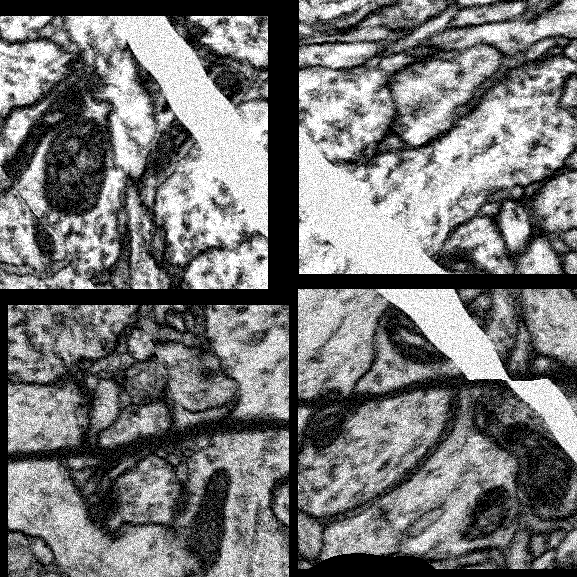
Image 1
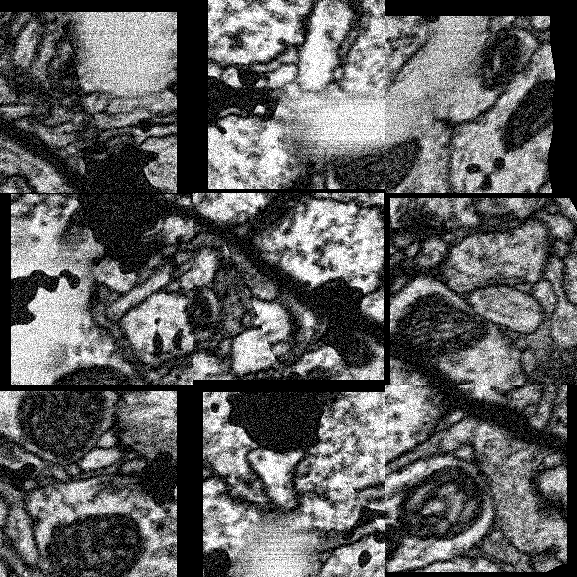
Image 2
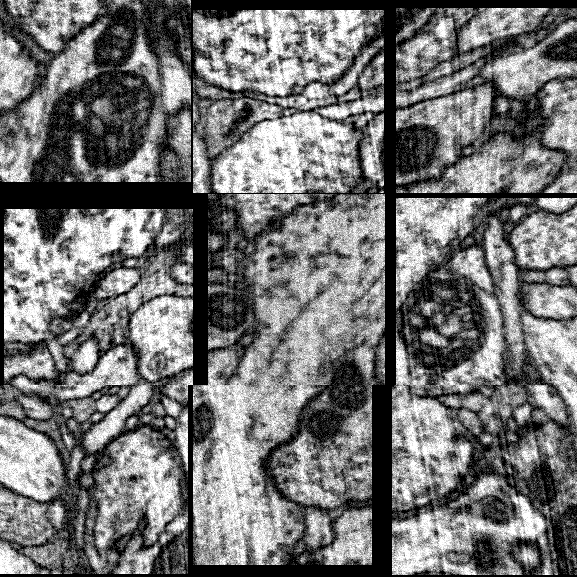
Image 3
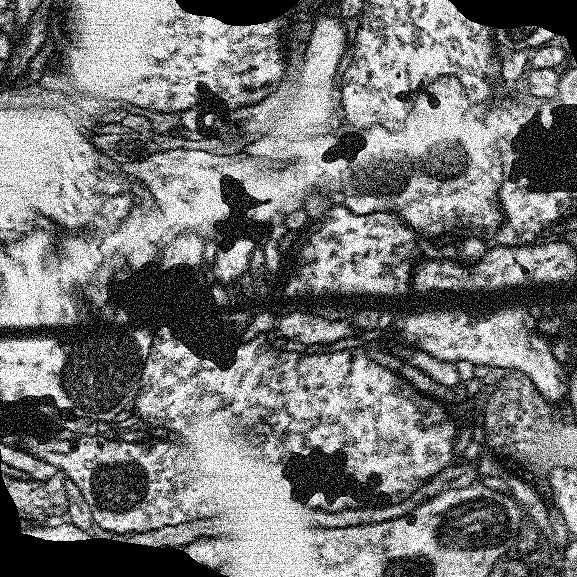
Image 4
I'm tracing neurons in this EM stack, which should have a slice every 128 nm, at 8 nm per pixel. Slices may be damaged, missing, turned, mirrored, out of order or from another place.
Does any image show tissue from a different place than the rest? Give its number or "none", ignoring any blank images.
none

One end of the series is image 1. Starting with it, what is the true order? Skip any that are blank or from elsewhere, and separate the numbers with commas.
1, 3, 2, 4

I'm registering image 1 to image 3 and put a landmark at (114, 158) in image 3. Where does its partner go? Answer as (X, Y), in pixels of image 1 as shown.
(81, 201)

